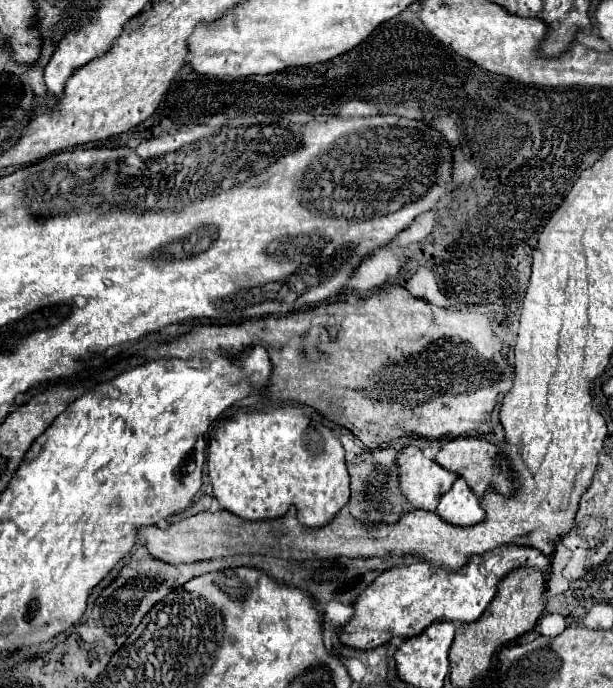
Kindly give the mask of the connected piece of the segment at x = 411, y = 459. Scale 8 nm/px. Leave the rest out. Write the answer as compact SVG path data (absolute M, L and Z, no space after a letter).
M414 445L398 453L398 475L400 493L416 509L434 511L440 497L456 481L456 473L448 473L434 461L426 459Z

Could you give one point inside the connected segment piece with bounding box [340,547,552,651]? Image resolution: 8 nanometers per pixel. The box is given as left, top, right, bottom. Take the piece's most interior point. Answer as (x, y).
(403, 601)

